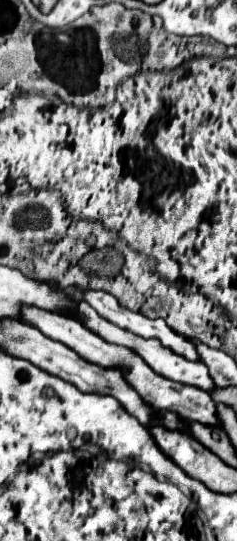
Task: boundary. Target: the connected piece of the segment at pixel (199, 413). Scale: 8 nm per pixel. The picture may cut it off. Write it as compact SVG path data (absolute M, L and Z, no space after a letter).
M22 305L22 321L34 325L38 331L42 331L46 337L64 343L66 347L74 349L82 359L106 367L106 369L118 369L122 373L122 377L126 379L126 383L142 397L142 401L146 401L146 405L150 405L156 411L174 411L184 419L190 421L198 421L204 425L218 425L218 417L214 411L214 401L212 397L198 389L198 387L190 387L190 385L182 385L182 383L174 383L158 373L154 373L140 355L136 355L132 349L122 347L122 345L114 345L104 341L102 337L98 337L96 333L90 333L90 329L82 327L82 323L70 319L70 317L62 317L58 313L50 313L46 309L34 309L30 305Z

